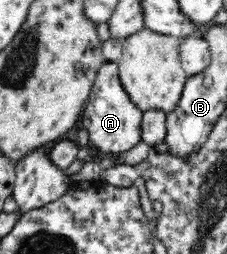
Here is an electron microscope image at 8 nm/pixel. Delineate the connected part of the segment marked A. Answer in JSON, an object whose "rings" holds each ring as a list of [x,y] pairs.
{"rings":[[[104,62],[99,68],[89,101],[81,115],[83,129],[102,153],[122,154],[141,141],[142,111],[130,100],[120,80],[117,62]]]}

